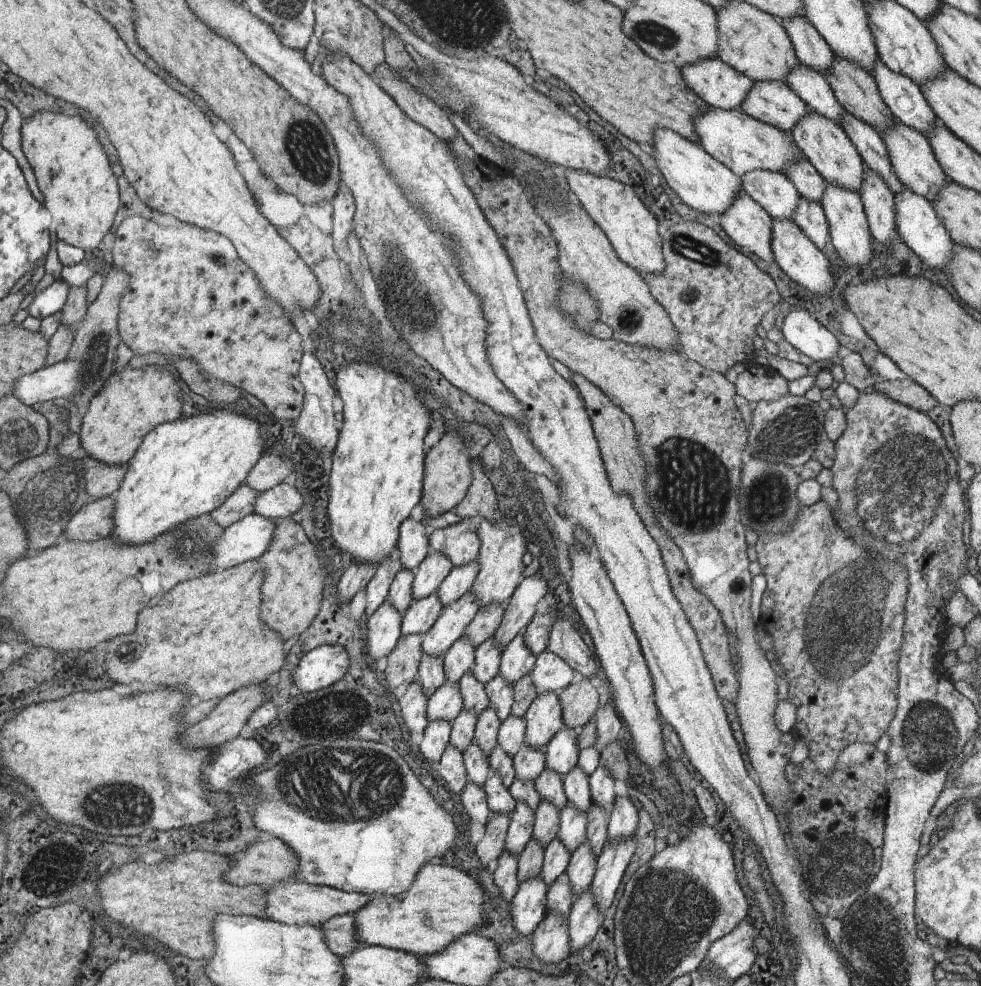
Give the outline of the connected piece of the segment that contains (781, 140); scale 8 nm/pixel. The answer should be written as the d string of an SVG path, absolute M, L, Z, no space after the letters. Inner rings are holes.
M708 105L708 110L700 112L692 120L692 124L695 124L699 144L716 160L723 161L739 177L752 170L784 173L792 162L798 162L798 158L803 156L792 134L756 120L740 109L724 110Z

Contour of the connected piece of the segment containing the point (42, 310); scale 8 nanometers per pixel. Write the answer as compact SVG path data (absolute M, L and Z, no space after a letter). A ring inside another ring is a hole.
M56 279L48 288L34 295L32 303L29 305L29 315L44 320L56 312L61 312L68 299L70 285L64 281Z

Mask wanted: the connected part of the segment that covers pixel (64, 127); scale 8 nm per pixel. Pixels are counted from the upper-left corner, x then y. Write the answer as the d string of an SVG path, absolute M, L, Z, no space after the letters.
M36 112L21 123L22 150L34 171L39 197L52 216L56 238L85 251L102 246L100 242L116 218L120 198L96 132L82 117L60 112Z

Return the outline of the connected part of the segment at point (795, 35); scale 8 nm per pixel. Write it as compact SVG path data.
M792 16L780 20L780 24L786 29L799 62L822 74L832 66L833 50L808 19Z

